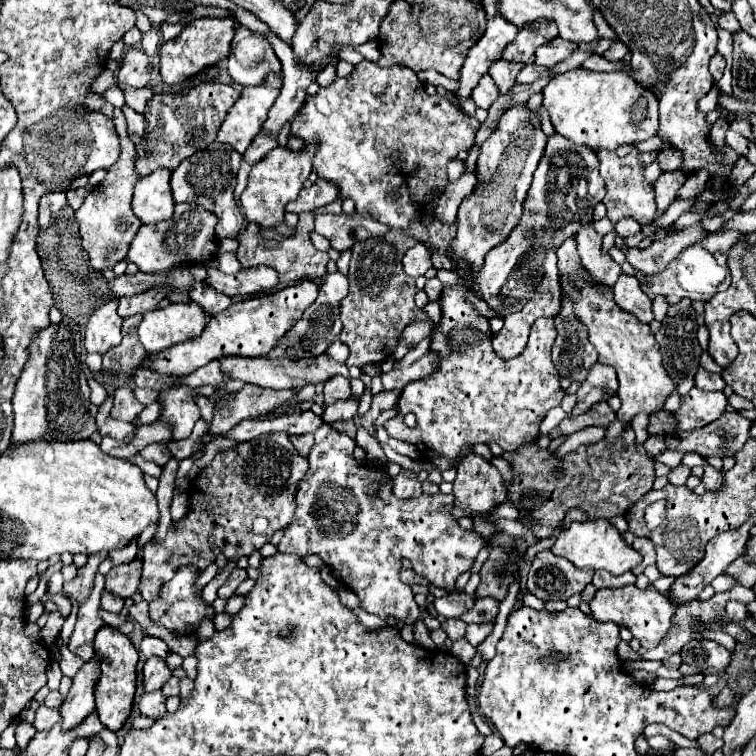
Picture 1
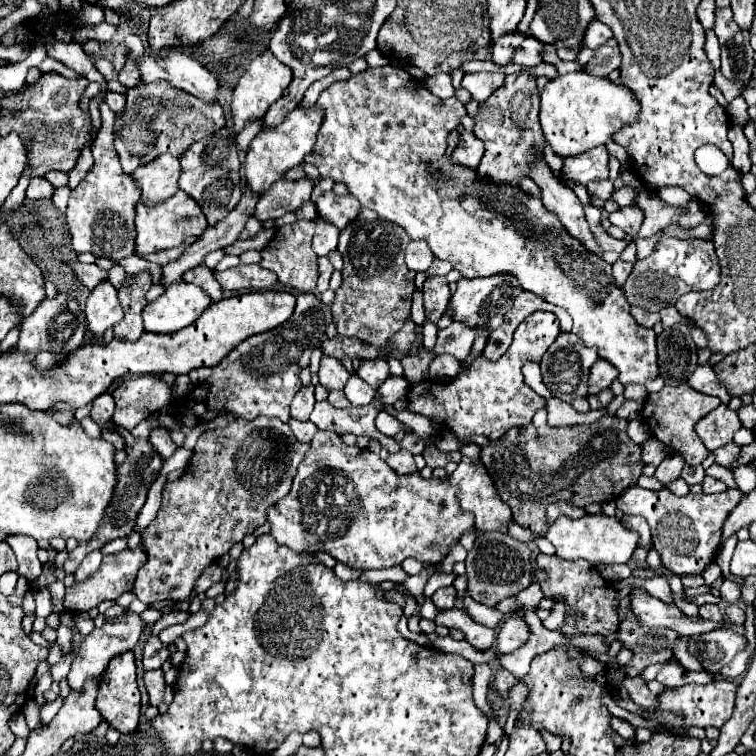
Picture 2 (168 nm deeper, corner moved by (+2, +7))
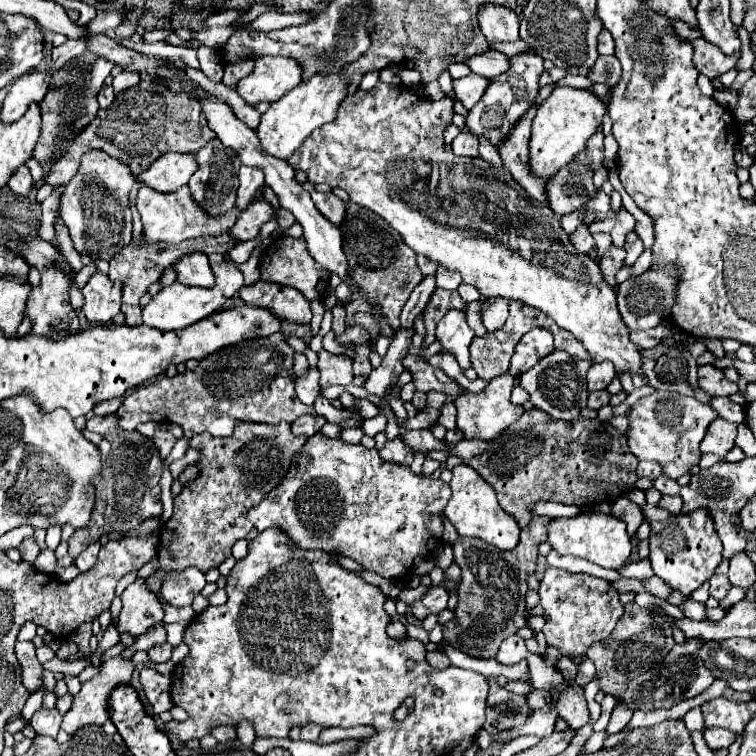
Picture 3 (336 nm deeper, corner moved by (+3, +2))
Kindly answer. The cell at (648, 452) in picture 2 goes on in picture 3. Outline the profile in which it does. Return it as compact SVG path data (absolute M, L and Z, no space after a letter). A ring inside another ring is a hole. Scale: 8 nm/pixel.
M642 460L642 462L638 462L638 476L646 476L646 478L650 478L650 480L654 480L654 478L658 478L662 474L662 468L656 464L656 462L646 462L646 460Z

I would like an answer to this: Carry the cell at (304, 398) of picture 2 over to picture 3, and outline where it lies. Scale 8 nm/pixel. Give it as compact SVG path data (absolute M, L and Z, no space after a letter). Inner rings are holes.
M310 368L308 376L296 378L296 394L306 404L312 406L314 400L320 396L320 384L318 384L318 370Z

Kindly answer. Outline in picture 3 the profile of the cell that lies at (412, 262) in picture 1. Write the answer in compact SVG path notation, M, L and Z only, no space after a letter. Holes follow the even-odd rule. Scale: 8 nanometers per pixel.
M418 254L418 258L416 258L416 264L418 264L418 270L422 272L422 276L436 274L436 270L438 270L438 264L436 264L434 260L430 260L428 256L424 256L424 254Z

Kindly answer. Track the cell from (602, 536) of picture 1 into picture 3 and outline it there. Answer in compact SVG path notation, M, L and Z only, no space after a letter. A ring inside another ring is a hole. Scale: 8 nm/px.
M582 512L574 518L554 518L548 524L548 542L560 554L586 558L602 568L620 568L626 564L632 544L626 534L626 524L614 516L598 512Z

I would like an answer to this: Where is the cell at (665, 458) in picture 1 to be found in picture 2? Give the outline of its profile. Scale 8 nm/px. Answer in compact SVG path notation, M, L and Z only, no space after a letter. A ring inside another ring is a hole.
M729 443L729 445L725 445L725 447L719 447L719 449L715 451L717 463L723 465L723 467L731 467L731 465L735 463L735 459L739 457L739 451L741 451L741 447L735 445L735 443Z

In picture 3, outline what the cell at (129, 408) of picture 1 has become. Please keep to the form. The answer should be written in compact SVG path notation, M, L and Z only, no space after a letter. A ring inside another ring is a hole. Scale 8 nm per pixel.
M276 332L266 338L252 338L234 346L226 346L218 354L204 358L196 372L186 370L174 378L162 376L126 392L118 410L118 426L122 430L134 432L142 422L166 420L180 424L184 434L190 438L200 432L228 436L232 434L236 420L262 424L294 422L300 414L308 412L308 406L296 398L292 370L294 348L286 342L288 338L290 334Z

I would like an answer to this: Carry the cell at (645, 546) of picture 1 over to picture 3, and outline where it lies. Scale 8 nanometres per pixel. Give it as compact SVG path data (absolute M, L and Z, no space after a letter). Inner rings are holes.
M618 498L618 500L612 504L612 514L628 524L628 536L630 536L630 538L636 536L640 524L644 522L644 516L642 516L640 508L638 508L634 502L630 502L628 498Z

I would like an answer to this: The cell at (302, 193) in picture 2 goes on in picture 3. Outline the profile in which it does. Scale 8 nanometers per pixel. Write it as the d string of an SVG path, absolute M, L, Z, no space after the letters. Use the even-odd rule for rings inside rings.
M254 200L244 214L236 220L236 224L230 228L230 234L236 236L236 240L254 240L262 228L262 224L270 222L276 218L276 208L268 200Z

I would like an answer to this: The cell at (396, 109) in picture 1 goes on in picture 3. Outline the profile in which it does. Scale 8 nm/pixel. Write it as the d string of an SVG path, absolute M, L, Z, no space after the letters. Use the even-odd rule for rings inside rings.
M378 82L372 90L356 90L350 100L346 98L336 118L315 130L304 141L304 150L288 162L294 170L306 172L314 184L326 182L346 190L354 204L376 212L398 230L416 254L424 254L440 266L458 272L462 282L478 288L482 298L502 296L534 306L572 332L584 344L592 362L608 360L616 366L618 374L646 376L642 372L642 348L628 336L630 330L616 308L614 288L604 282L600 264L572 246L558 216L548 206L540 206L540 202L530 198L506 168L492 168L482 158L458 158L444 152L443 133L452 123L452 104L448 96L432 102L410 88Z

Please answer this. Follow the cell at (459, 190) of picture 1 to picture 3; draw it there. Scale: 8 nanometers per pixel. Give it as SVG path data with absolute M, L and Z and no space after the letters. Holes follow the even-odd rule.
M460 132L454 142L452 142L452 152L456 156L470 156L470 158L478 158L478 142L476 138L472 138L472 134Z

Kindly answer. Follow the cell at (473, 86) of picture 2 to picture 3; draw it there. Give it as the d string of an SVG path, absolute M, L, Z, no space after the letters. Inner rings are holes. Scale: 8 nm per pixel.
M468 74L466 78L454 80L454 92L456 98L470 110L484 96L488 84L490 82L486 78L480 78L478 74Z

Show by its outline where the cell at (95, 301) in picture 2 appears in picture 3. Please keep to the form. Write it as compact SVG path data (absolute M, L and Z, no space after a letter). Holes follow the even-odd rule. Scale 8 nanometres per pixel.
M96 272L88 284L82 288L84 306L82 312L86 314L88 322L92 324L110 324L110 320L120 312L120 284L110 282L110 278L102 272Z

